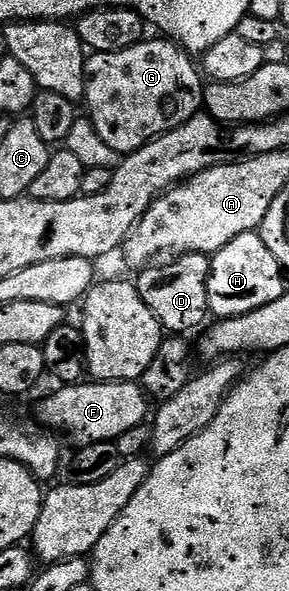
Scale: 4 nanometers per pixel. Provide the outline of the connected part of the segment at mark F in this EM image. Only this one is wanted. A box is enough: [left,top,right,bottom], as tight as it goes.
[39,380,150,447]

